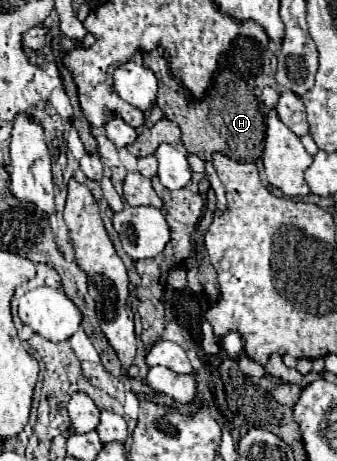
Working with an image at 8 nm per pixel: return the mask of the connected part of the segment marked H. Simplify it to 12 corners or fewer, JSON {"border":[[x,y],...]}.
{"border":[[164,57],[156,103],[204,161],[214,151],[258,161],[266,125],[250,87],[222,69],[202,99],[186,97]]}

